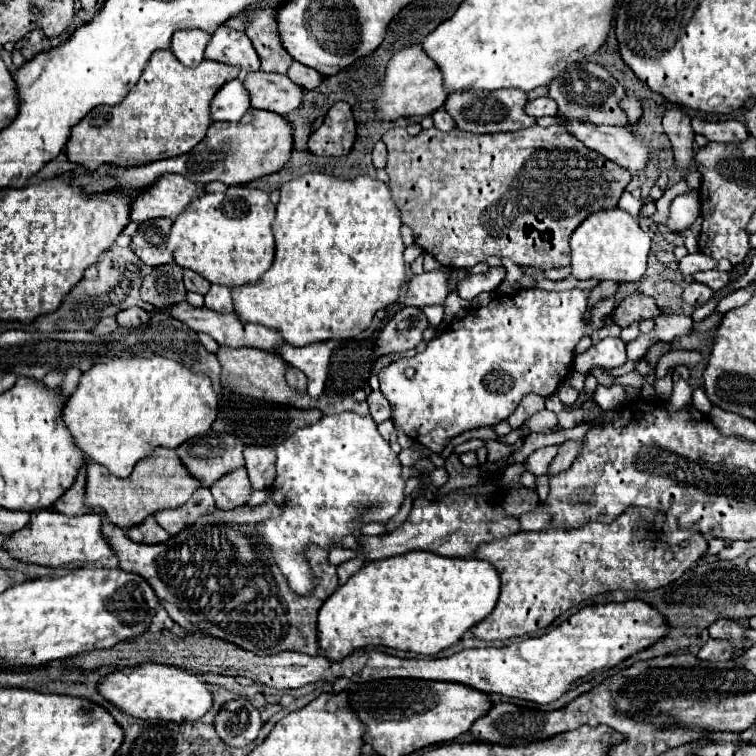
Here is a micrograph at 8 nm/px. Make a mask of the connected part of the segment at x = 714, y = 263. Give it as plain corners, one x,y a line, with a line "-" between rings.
695,252
695,254
687,254
685,258
679,260
679,272
683,272
685,276
693,276
697,272
705,272
705,270
733,270
733,264
729,260
713,260
709,256
705,256
703,252

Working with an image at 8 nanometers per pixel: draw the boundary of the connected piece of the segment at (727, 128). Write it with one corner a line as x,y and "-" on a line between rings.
693,118
693,130
695,134
703,134
711,142
723,142
723,144
739,144
749,136
747,126
739,120
705,122
701,118

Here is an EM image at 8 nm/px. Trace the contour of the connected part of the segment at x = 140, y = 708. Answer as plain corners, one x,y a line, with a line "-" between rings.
145,662
139,666
115,670
113,674
103,678
103,682
99,684
99,692
125,714
143,720
199,720
213,706
209,684
199,674
157,662

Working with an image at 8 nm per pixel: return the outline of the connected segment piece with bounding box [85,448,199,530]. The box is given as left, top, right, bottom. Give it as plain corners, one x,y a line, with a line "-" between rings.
155,448
149,456
139,460
129,478
113,476
105,466
89,460
87,462
87,482
85,482
85,504
89,508
101,508
105,518
129,530
141,524
147,516
153,516
163,508
177,508
189,500
189,496
199,488
197,480
185,470
185,466
177,460
177,454
169,448

